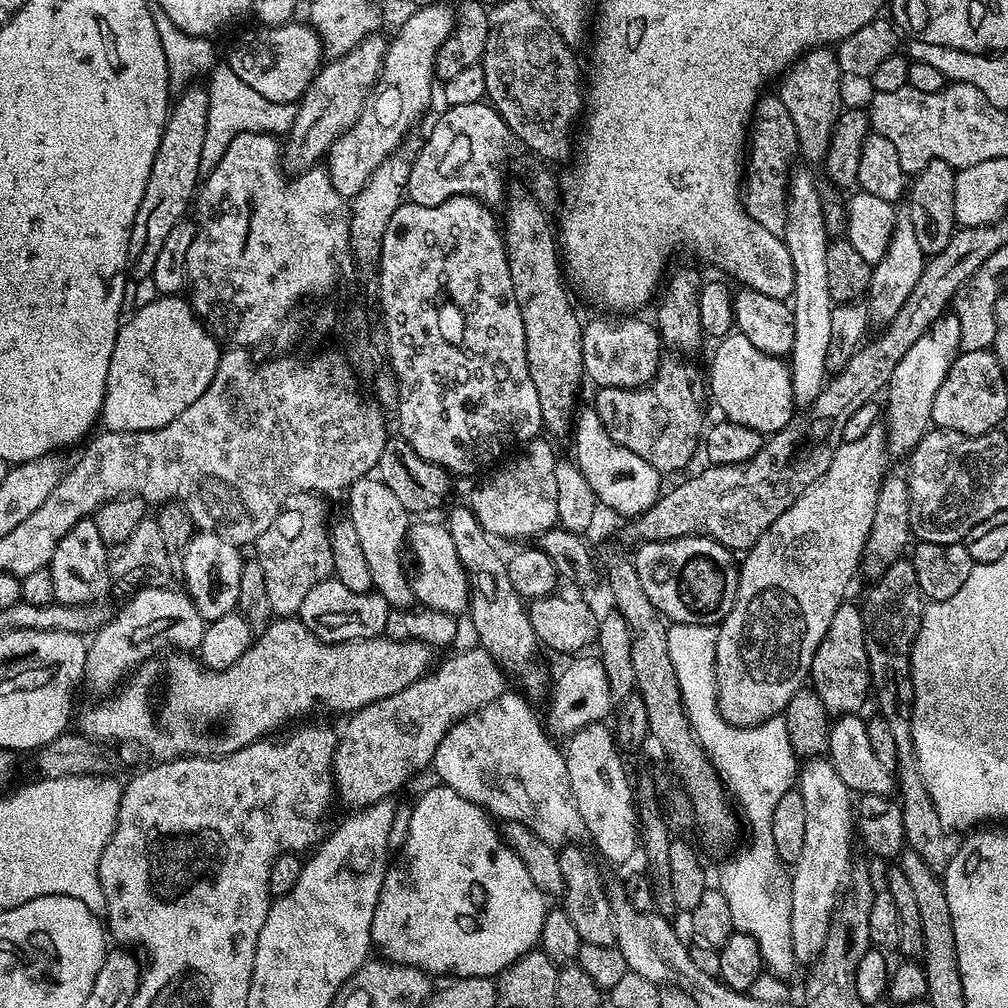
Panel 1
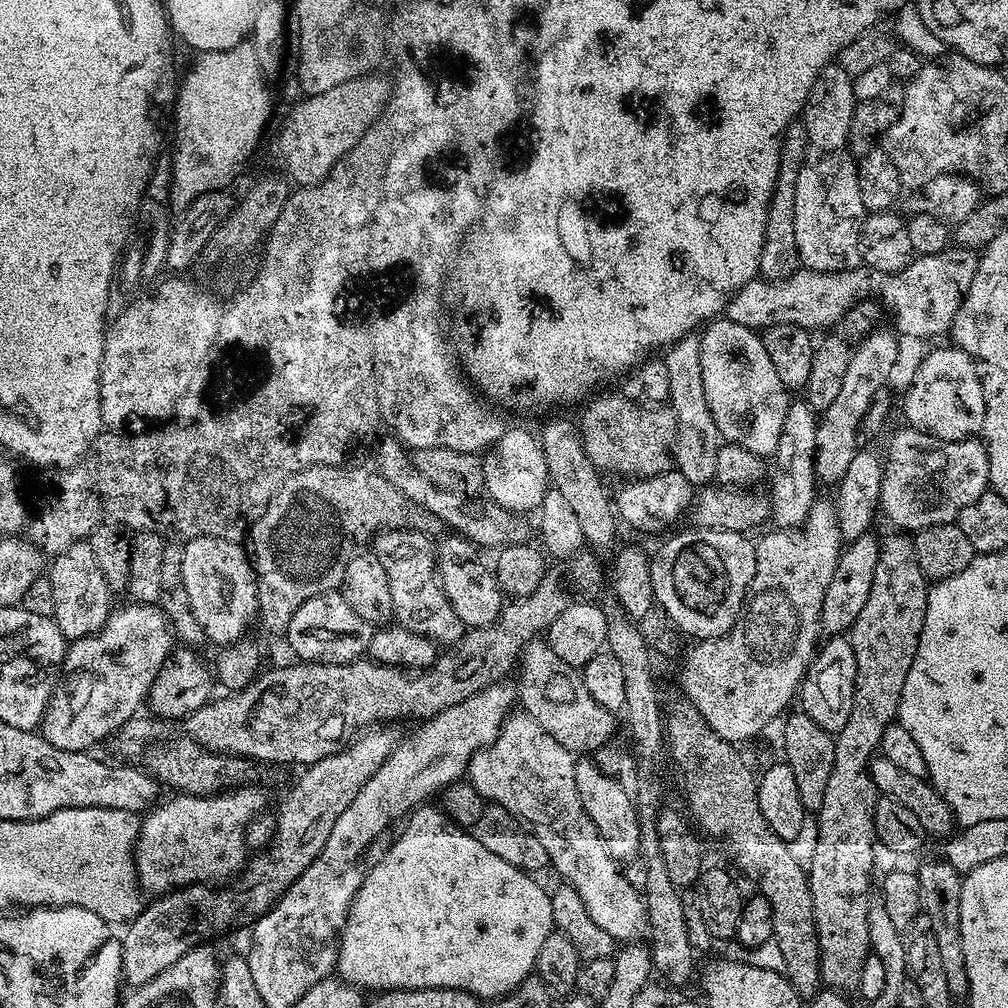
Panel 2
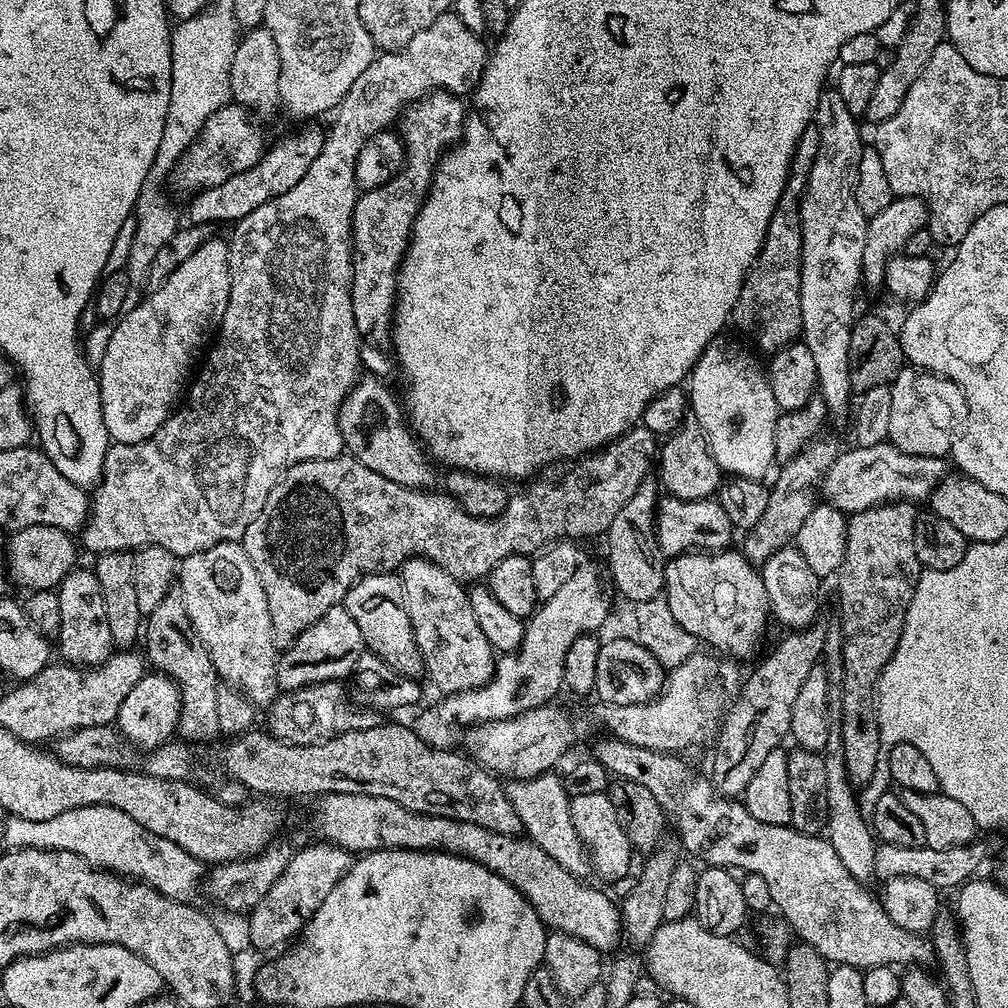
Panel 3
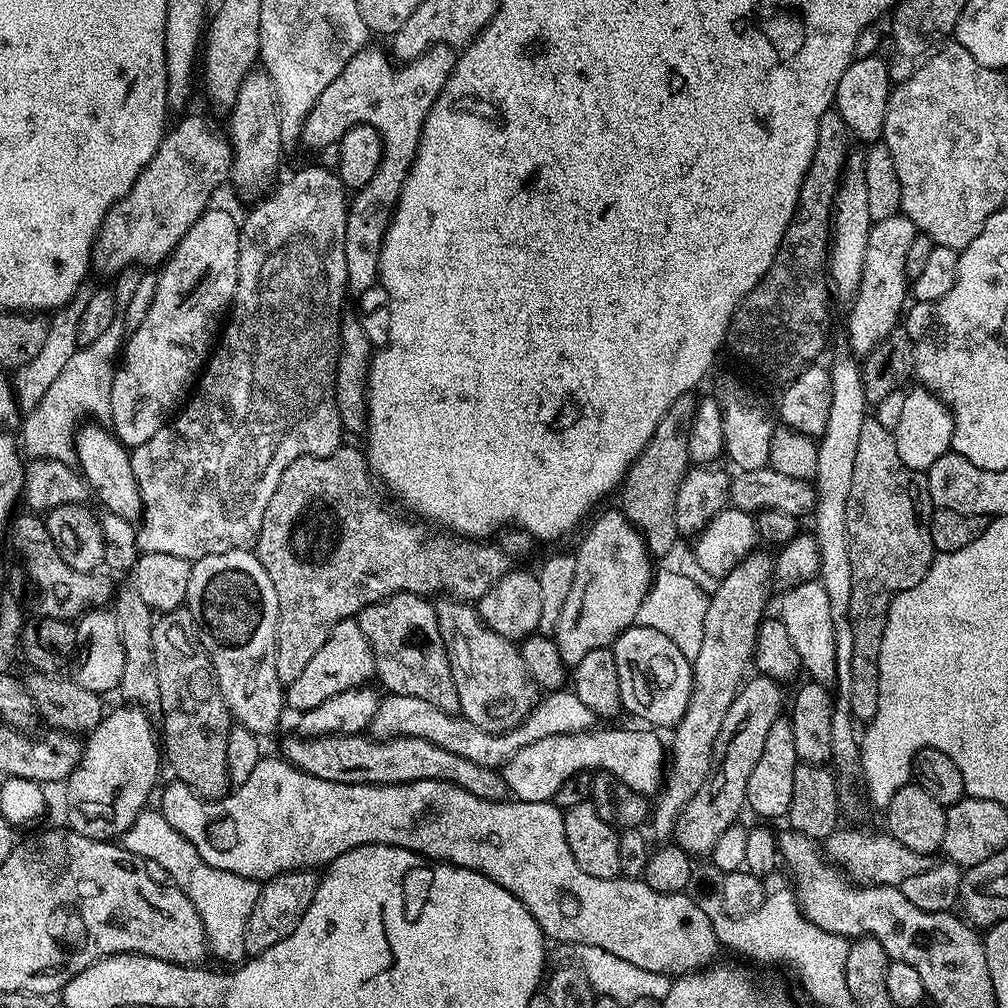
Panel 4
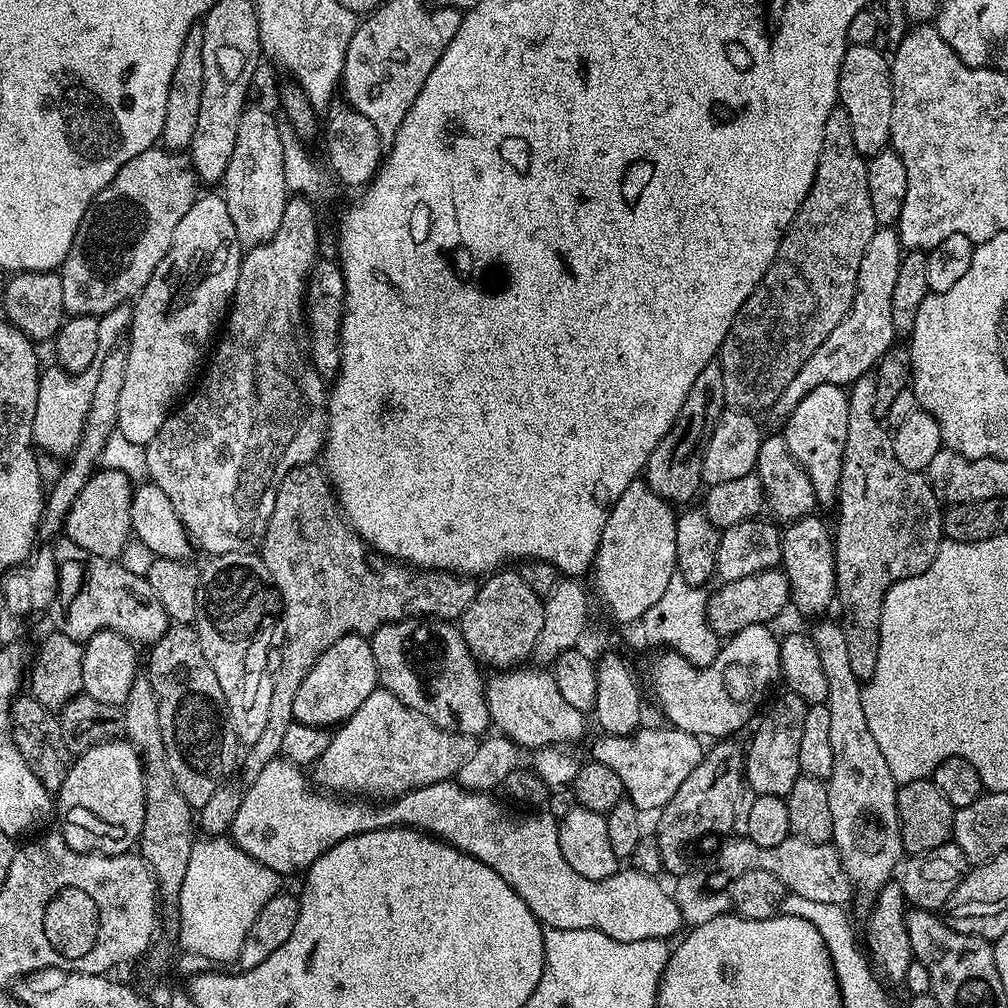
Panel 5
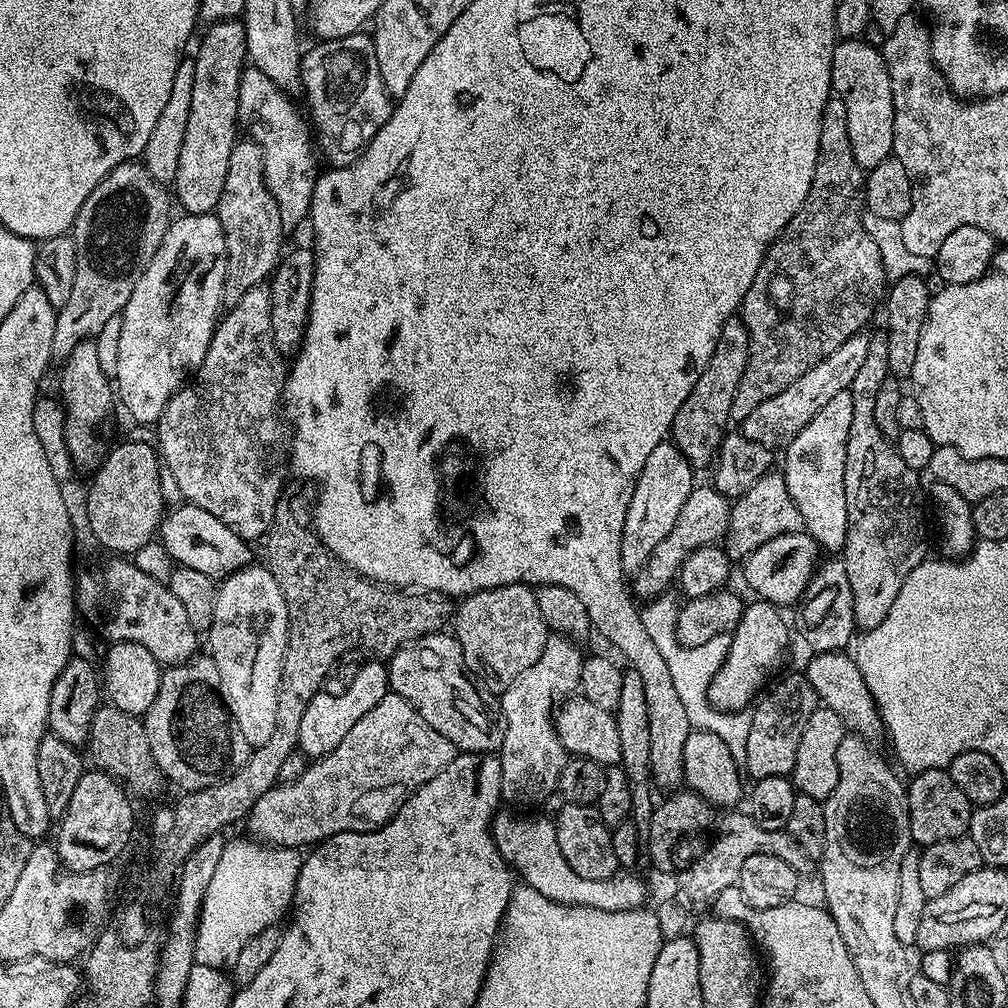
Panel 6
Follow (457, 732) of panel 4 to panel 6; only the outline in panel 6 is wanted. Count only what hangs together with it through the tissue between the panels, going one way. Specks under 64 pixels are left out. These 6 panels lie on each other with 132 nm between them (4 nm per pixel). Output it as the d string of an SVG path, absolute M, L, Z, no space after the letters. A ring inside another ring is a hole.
M389 694L382 698L382 702L378 702L378 706L374 706L374 710L369 710L364 717L358 718L358 722L354 722L354 727L350 729L350 734L346 734L346 738L342 738L342 742L338 742L338 746L334 746L334 750L330 750L330 754L326 754L321 760L313 760L309 763L308 769L302 774L302 778L298 778L298 782L290 782L289 784L277 783L276 787L266 790L266 794L262 794L262 798L258 798L258 802L253 806L251 812L246 817L246 825L253 837L257 841L267 845L273 845L277 848L296 848L303 849L303 844L307 846L319 845L321 840L328 840L334 834L342 834L343 832L372 832L375 828L382 828L391 820L392 815L397 812L408 799L414 795L420 787L426 782L430 782L430 778L434 778L434 774L444 772L446 766L452 764L452 759L458 754L450 741L442 738L442 734L438 734L438 730L434 730L434 726L430 726L425 720L414 710L414 706L410 706L410 702L406 702L401 696Z

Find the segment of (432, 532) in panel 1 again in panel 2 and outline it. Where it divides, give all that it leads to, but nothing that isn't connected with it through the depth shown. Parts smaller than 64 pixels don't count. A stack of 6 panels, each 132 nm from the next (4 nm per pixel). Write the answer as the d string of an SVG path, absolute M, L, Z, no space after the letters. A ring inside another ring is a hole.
M448 534L444 541L436 544L436 574L440 577L440 585L454 606L454 614L462 621L465 629L490 626L500 618L506 597L500 590L496 573L491 567L484 565L481 549L463 536Z

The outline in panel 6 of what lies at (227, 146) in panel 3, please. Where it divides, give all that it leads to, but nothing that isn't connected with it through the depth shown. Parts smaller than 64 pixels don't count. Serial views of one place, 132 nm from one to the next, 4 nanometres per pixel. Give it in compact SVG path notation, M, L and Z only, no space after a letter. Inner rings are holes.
M129 162L120 164L115 168L103 182L96 187L90 194L90 198L86 198L86 202L82 202L82 210L78 210L76 215L76 223L74 225L74 239L76 242L76 273L74 274L74 290L70 293L70 298L66 301L66 306L62 306L56 313L56 325L54 326L54 346L52 347L52 355L57 361L63 362L74 350L74 346L78 346L83 340L92 340L99 337L103 328L110 322L110 318L121 315L123 313L126 302L130 302L130 294L134 294L134 286L138 282L138 278L142 278L142 274L146 270L146 266L154 258L154 254L158 250L158 246L162 242L162 238L166 234L170 221L173 219L174 200L170 195L169 189L165 185L159 184L154 178L150 178L150 174L144 168L143 163Z

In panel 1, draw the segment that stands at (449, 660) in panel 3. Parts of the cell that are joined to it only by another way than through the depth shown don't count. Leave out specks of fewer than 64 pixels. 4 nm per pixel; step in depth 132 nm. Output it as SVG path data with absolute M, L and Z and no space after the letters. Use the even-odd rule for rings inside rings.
M378 478L358 480L347 489L347 519L354 522L358 539L370 565L370 578L375 591L392 608L411 608L414 604L412 581L406 571L406 541L410 527L410 513L392 491ZM404 560L404 564L403 564Z

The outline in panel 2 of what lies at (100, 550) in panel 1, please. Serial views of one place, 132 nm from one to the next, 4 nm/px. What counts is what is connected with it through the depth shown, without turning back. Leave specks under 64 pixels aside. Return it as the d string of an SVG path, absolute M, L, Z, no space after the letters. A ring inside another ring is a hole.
M91 543L75 544L61 556L55 557L46 579L54 586L54 619L65 641L81 640L102 631L114 611L114 593L108 589L106 578L102 578Z

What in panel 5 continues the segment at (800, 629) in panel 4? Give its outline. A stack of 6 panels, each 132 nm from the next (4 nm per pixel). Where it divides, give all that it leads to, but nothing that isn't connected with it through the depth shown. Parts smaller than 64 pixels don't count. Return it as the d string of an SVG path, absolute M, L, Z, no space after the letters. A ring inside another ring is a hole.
M821 619L810 629L814 642L814 650L818 650L818 658L822 662L822 670L826 674L827 706L830 710L830 746L834 750L834 770L826 781L830 794L830 818L832 819L831 843L838 850L842 866L852 879L853 885L869 894L875 894L893 879L902 857L905 855L902 842L902 826L898 818L898 798L896 779L890 774L890 766L886 766L886 758L882 758L882 750L878 750L878 742L874 742L874 734L866 726L866 713L862 711L862 681L850 670L850 653L846 647L846 634L842 634L839 623Z

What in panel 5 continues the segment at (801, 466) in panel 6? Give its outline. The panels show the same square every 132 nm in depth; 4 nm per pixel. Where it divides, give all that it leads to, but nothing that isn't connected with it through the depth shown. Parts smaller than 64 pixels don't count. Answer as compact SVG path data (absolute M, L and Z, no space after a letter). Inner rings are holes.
M827 384L810 390L798 406L783 421L782 435L790 454L806 470L810 486L814 488L817 505L835 505L842 478L842 458L846 454L846 429L850 406L848 393L841 385Z

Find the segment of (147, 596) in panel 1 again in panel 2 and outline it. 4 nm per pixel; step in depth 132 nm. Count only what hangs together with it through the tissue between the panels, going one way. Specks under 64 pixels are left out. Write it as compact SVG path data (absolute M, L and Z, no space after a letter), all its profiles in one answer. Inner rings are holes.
M128 602L125 608L117 607L102 631L71 641L66 652L66 671L44 711L42 734L50 746L58 746L58 750L86 752L95 749L95 744L103 745L112 733L145 707L148 691L173 651L174 633L168 617L157 605L135 602Z

